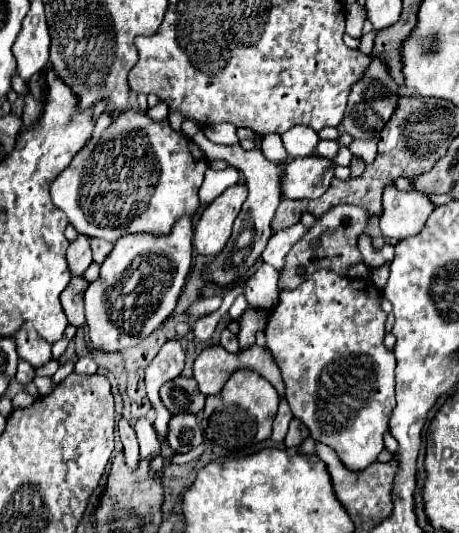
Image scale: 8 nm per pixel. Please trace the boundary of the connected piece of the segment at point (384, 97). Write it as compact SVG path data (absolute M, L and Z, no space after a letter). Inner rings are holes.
M370 55L370 67L364 71L362 79L358 79L358 83L354 83L354 87L350 89L346 113L338 129L352 135L352 139L378 137L386 121L396 111L396 105L398 105L398 85L394 83L394 79L390 79L390 71L386 69L386 63L382 63L378 55Z

